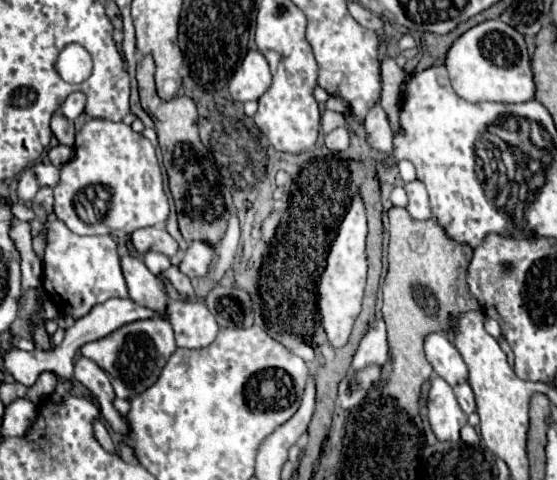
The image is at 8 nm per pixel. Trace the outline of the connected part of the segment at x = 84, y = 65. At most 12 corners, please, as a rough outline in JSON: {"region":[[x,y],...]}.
{"region":[[75,43],[57,59],[57,71],[67,83],[91,75],[91,55]]}

